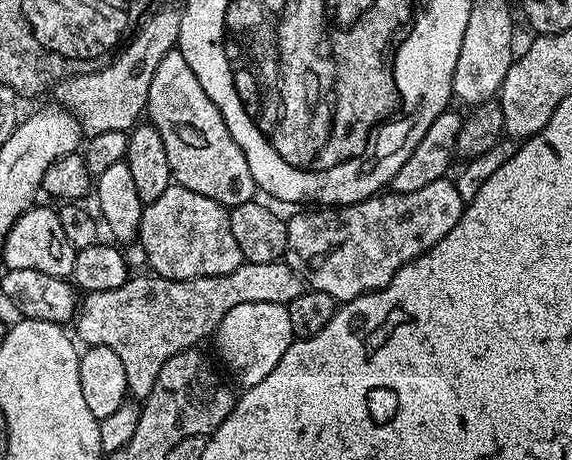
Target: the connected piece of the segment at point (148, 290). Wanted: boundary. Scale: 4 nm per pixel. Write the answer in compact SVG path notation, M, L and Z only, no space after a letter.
M243 262L235 270L231 270L231 274L194 280L168 280L156 274L148 275L130 275L125 284L119 286L119 290L88 293L75 317L75 325L77 324L75 336L82 345L90 348L107 346L107 350L115 350L115 354L119 354L119 362L123 362L123 370L127 374L128 393L135 400L144 400L150 396L155 378L159 378L159 370L163 370L163 362L167 362L167 358L185 352L189 348L197 348L204 336L212 337L227 312L235 306L247 302L273 302L289 305L303 291L301 277L296 272L292 272L289 265L284 262L263 262L262 264Z

